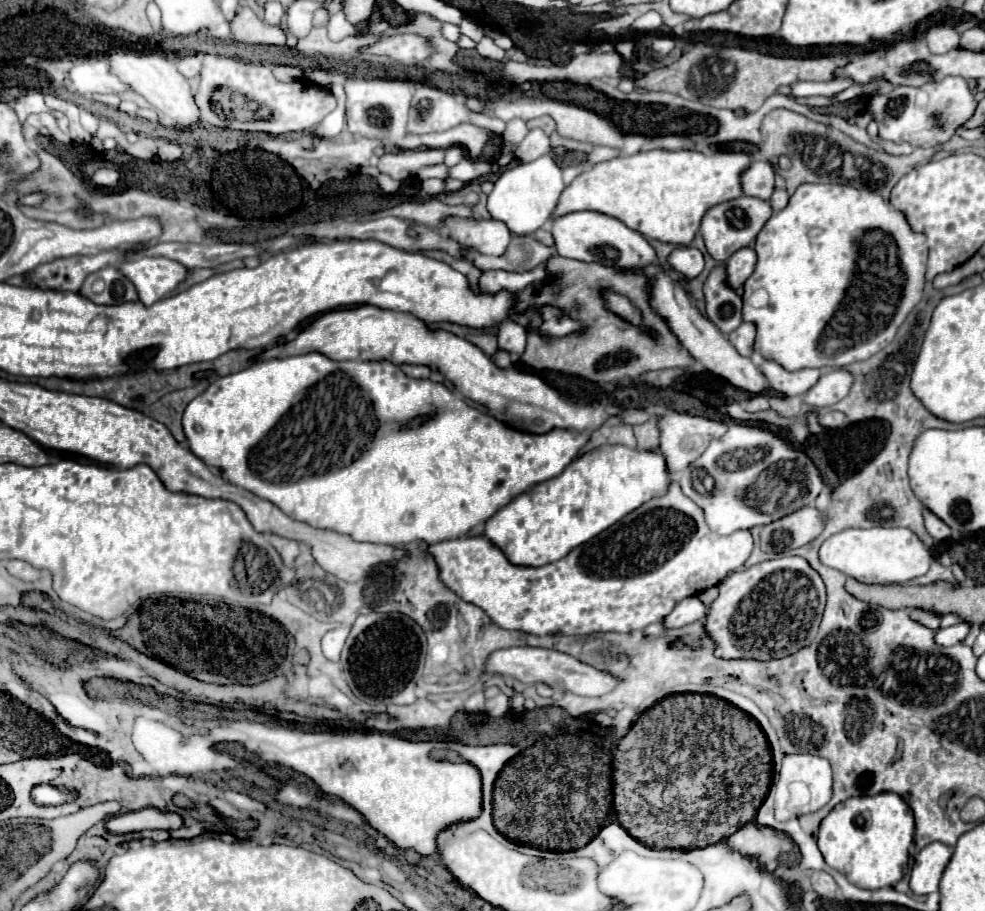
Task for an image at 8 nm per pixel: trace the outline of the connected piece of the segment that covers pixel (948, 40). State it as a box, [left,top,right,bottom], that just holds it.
[925,24,959,54]

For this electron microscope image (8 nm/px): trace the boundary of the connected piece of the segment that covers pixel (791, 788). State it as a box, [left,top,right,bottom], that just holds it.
[775,754,831,822]

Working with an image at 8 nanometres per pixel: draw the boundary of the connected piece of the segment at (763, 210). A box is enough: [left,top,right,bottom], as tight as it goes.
[701,196,773,260]

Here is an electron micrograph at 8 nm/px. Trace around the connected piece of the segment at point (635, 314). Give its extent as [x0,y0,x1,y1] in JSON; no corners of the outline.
[603,290,641,322]

